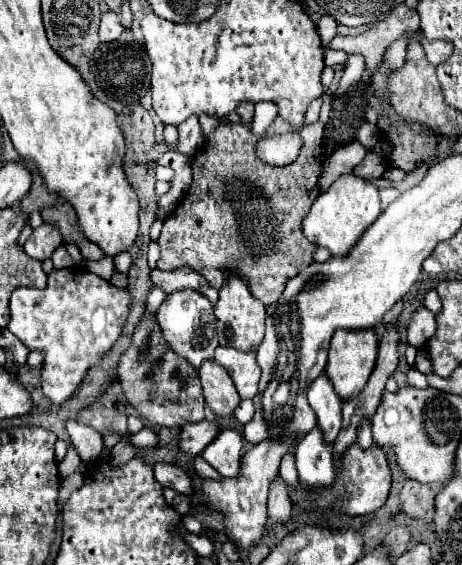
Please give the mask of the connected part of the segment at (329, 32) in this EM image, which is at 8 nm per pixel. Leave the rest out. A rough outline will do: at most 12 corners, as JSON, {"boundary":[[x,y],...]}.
{"boundary":[[321,16],[317,32],[321,44],[329,46],[337,34],[337,24],[331,16]]}

